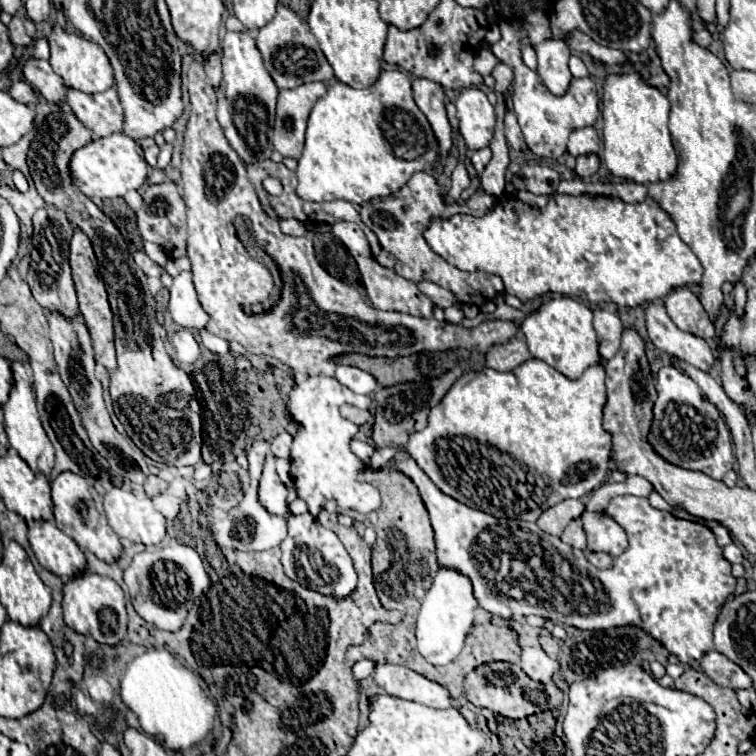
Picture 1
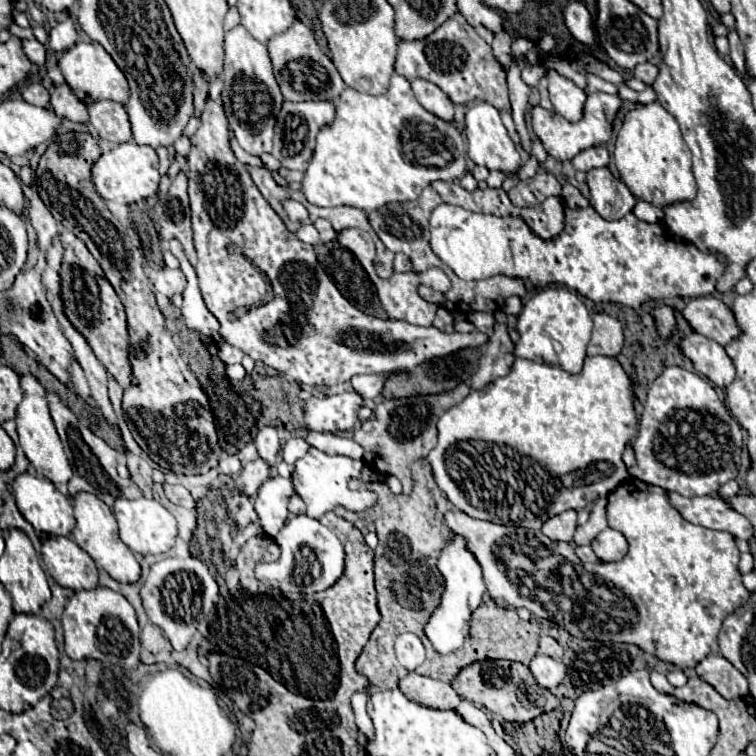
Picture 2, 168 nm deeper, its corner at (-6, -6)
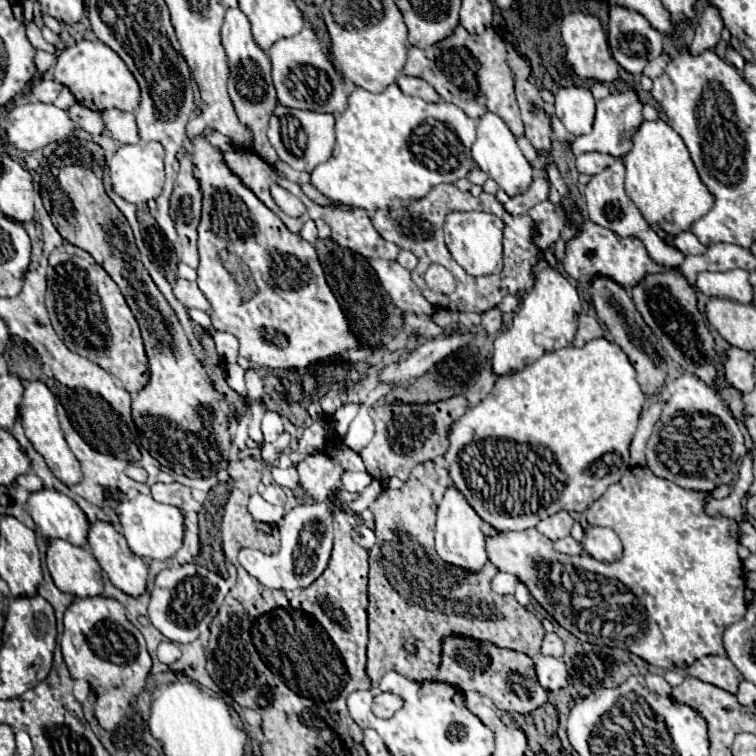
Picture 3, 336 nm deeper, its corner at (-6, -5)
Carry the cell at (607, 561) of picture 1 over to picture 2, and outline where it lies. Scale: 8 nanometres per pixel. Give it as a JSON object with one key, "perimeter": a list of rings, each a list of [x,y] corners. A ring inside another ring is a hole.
{"perimeter":[[[572,544],[572,548],[574,548],[576,556],[578,556],[582,562],[600,562],[600,560],[596,558],[596,554],[592,552],[590,546],[578,546],[578,544]]]}

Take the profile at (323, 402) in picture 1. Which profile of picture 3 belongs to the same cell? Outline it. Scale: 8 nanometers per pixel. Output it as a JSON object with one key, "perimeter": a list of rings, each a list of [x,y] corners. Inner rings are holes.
{"perimeter":[[[308,455],[296,465],[300,475],[300,487],[314,501],[322,503],[342,489],[344,467],[328,455]]]}

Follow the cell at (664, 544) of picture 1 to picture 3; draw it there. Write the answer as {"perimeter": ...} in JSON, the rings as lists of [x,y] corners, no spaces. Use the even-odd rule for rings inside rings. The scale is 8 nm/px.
{"perimeter":[[[630,467],[622,479],[614,485],[610,485],[606,489],[606,493],[586,511],[586,519],[588,521],[594,521],[594,523],[600,523],[604,527],[616,527],[616,533],[618,537],[622,537],[622,545],[624,545],[624,557],[616,563],[604,563],[604,577],[594,577],[598,575],[598,565],[594,561],[588,561],[590,567],[586,567],[586,561],[582,563],[580,557],[574,557],[574,563],[570,563],[570,557],[562,555],[562,565],[580,565],[582,571],[590,573],[590,577],[560,577],[560,581],[554,581],[552,583],[552,577],[548,583],[538,583],[538,567],[536,563],[532,565],[526,565],[527,558],[550,558],[550,561],[546,561],[549,564],[556,561],[554,552],[552,549],[552,541],[540,534],[536,528],[528,529],[528,531],[522,531],[522,533],[516,533],[516,531],[504,531],[504,533],[498,533],[498,535],[486,535],[486,551],[488,551],[488,561],[492,565],[498,567],[498,571],[504,571],[504,573],[512,573],[514,577],[518,577],[518,581],[522,581],[526,587],[528,587],[528,593],[564,627],[568,629],[572,635],[576,635],[580,641],[588,641],[588,643],[596,643],[596,645],[608,645],[608,647],[620,647],[620,649],[626,649],[638,657],[642,657],[644,661],[648,661],[650,665],[658,665],[658,667],[666,667],[666,669],[686,669],[690,667],[698,657],[704,657],[704,655],[726,655],[724,649],[722,649],[722,631],[724,627],[728,627],[730,623],[736,623],[744,617],[746,613],[746,601],[744,601],[744,571],[742,571],[742,559],[738,557],[738,525],[732,521],[732,519],[726,519],[726,517],[708,517],[704,513],[704,495],[706,493],[698,493],[698,491],[686,491],[678,485],[674,485],[672,481],[666,481],[666,479],[660,479],[656,477],[648,467]],[[536,532],[536,533],[534,533]],[[528,539],[536,539],[536,545],[528,545]],[[580,561],[580,563],[578,563]],[[576,585],[586,585],[586,597],[590,597],[590,603],[588,607],[574,607],[572,605],[572,597],[578,595],[576,591]],[[586,611],[586,613],[584,613]]]}

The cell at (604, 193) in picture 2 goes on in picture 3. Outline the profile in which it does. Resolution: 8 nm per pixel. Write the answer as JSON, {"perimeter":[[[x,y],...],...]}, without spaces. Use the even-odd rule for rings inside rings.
{"perimeter":[[[616,161],[612,167],[608,167],[608,169],[604,169],[602,173],[594,175],[594,177],[590,179],[590,183],[586,185],[584,195],[586,195],[586,203],[588,203],[588,215],[590,215],[590,219],[592,219],[594,223],[598,223],[598,225],[602,225],[602,227],[606,227],[606,229],[612,229],[614,233],[618,233],[618,235],[622,235],[622,237],[630,237],[630,235],[638,237],[638,239],[646,245],[650,257],[652,257],[656,263],[660,263],[660,265],[674,267],[674,265],[680,265],[680,263],[682,263],[684,255],[682,255],[678,249],[668,247],[668,245],[656,235],[656,231],[644,221],[644,217],[642,217],[642,213],[638,211],[638,207],[634,205],[634,201],[630,201],[630,197],[624,193],[624,165],[622,165],[622,161]]]}

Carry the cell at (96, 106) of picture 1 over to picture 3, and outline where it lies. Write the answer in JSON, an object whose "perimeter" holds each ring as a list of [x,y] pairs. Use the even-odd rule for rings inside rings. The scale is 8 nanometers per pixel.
{"perimeter":[[[106,109],[100,115],[102,115],[106,131],[110,133],[112,139],[116,139],[120,143],[138,143],[140,141],[138,127],[136,127],[132,113],[120,111],[120,109]]]}

